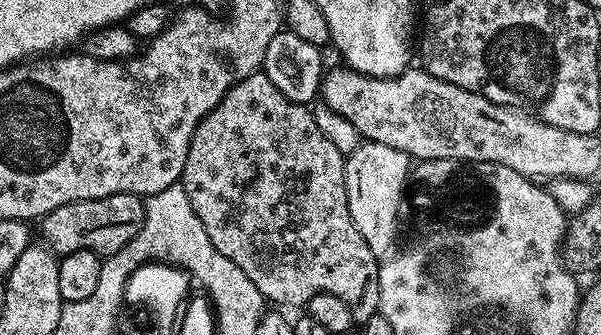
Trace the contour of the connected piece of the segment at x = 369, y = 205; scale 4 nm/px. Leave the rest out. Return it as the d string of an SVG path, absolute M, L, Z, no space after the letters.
M363 141L354 151L346 154L345 160L349 215L357 231L361 231L361 239L369 243L369 251L379 258L391 245L391 229L395 229L395 201L399 201L400 188L407 185L409 158L393 147L385 147L385 143Z

